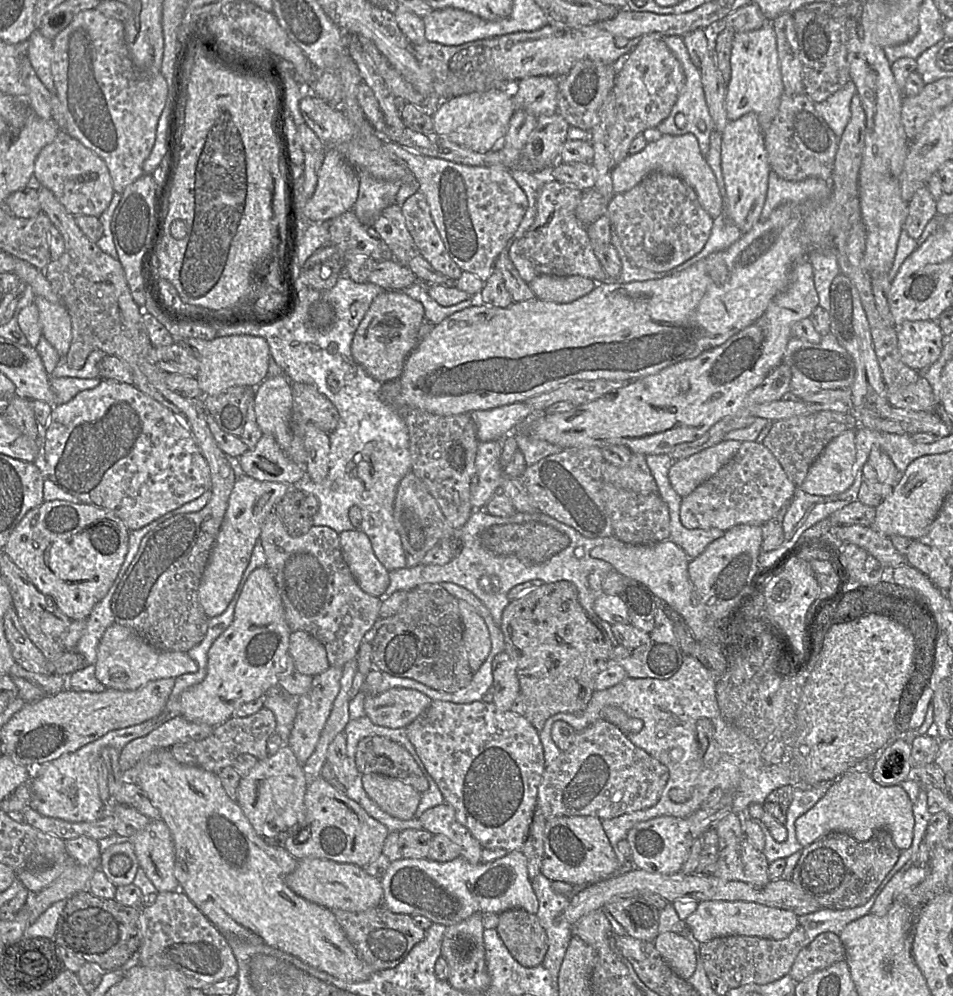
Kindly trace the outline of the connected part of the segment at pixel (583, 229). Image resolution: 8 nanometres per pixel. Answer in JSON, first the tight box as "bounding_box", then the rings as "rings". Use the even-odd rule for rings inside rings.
{"bounding_box":[508,179,608,284],"rings":[[[546,179],[539,192],[533,224],[508,251],[510,260],[525,282],[530,284],[539,275],[579,275],[597,282],[608,280],[594,252],[587,227],[581,224],[575,215],[582,193],[582,190],[562,184],[556,179]]]}

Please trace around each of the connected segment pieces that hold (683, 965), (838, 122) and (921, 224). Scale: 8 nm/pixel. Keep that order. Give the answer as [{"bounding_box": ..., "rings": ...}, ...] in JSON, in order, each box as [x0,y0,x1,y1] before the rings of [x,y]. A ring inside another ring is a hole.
[{"bounding_box":[653,932,696,980],"rings":[[[672,932],[659,934],[653,941],[655,948],[676,975],[688,980],[696,969],[696,954],[692,943]]]},{"bounding_box":[815,81,856,138],"rings":[[[850,81],[825,101],[815,103],[816,111],[839,138],[850,120],[850,102],[855,94],[856,87]]]},{"bounding_box":[904,185,937,240],"rings":[[[925,185],[920,187],[908,202],[908,214],[904,222],[907,233],[917,240],[927,223],[937,215],[937,200]]]}]

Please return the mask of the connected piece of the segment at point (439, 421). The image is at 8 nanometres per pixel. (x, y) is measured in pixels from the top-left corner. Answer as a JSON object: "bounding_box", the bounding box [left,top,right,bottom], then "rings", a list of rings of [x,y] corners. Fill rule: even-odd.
{"bounding_box":[380,379,480,530],"rings":[[[394,379],[383,383],[380,395],[405,421],[408,427],[411,466],[436,500],[450,526],[459,530],[473,512],[471,480],[480,441],[470,413],[440,416],[403,403],[401,383]]]}

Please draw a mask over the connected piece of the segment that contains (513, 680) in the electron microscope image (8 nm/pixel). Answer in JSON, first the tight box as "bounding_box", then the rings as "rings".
{"bounding_box":[492,651,520,711],"rings":[[[506,651],[495,656],[492,662],[494,704],[502,711],[510,711],[520,695],[520,683],[515,663]]]}

